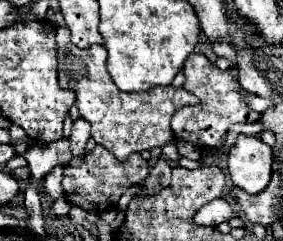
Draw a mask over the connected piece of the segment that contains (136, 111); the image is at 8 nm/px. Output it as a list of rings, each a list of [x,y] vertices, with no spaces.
[[[66,26],[56,28],[56,52],[58,52],[58,82],[62,88],[76,92],[76,106],[80,116],[90,122],[92,138],[96,144],[108,148],[118,160],[126,160],[134,152],[152,150],[174,140],[170,118],[182,106],[198,104],[198,98],[184,88],[154,86],[146,92],[122,92],[106,72],[106,48],[90,46],[80,50],[70,42],[70,30]]]

